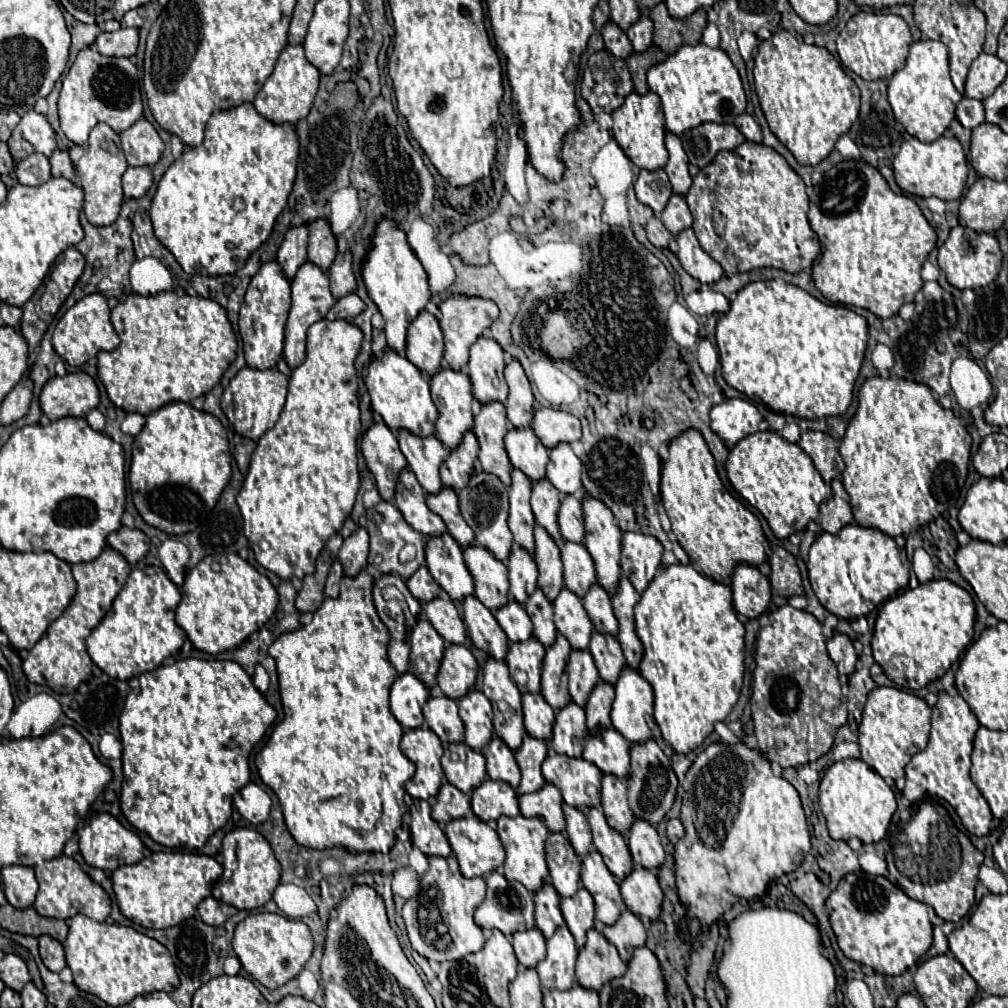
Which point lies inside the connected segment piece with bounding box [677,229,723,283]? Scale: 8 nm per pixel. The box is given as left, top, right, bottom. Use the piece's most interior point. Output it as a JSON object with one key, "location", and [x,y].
{"location":[695,261]}

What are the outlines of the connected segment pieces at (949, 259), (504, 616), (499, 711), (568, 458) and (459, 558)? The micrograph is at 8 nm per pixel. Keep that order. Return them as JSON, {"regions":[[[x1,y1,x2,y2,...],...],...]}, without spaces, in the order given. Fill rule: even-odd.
{"regions":[[[953,227,949,239,939,247,939,265,947,275,947,281,957,287,957,289,977,289,983,285,989,285,999,269,1001,269,1001,247,999,241,995,239,995,235,991,233,975,233,973,229,967,227]],[[513,599,505,607,495,611,495,619,511,643,527,641,527,637,533,635,533,623,525,613,525,607]],[[491,657,487,659,483,671,483,693,493,705,495,735,511,751,517,751,525,735,521,693,517,685,511,681,505,661,495,661]],[[561,443,555,449,551,449,549,457,551,461,547,465,547,479,559,493,573,495,577,489,583,487,581,485,583,465,567,443]],[[449,533,427,539,425,555,427,569,453,601,473,595,475,583,471,573,467,573,467,565,463,565,463,549]]]}

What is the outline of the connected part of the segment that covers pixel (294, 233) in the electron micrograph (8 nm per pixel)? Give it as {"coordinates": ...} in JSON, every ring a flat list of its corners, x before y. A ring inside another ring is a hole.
{"coordinates":[[299,225,285,233,277,261,281,263,285,277,293,279,297,269,307,261,307,225]]}

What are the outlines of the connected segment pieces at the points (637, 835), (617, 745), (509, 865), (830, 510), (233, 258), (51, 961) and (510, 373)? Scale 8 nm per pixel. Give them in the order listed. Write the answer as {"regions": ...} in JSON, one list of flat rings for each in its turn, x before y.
{"regions":[[[635,819,627,835,627,845,637,867,657,871,665,863,665,851,657,831,643,819]],[[605,729,597,735,587,733,583,759,597,765,603,773,611,773,621,781,627,781,627,777,631,777,629,749,631,743,619,731]],[[523,815,519,817,501,817,497,821,497,835,507,851,507,859,505,859,505,877,509,881,519,881,521,885,527,887,527,891,537,893,543,887,543,881,547,881,549,869,547,869,547,861,545,861,545,841,549,835,549,829,545,827,545,823,537,817,527,819]],[[833,481,831,487,833,487,831,497,827,501,823,501,823,505,819,505,817,523,823,527,823,531,837,533,847,523,853,523,853,513,851,513,851,505,849,505,849,495,841,487,841,483]],[[241,103,237,107,231,109,223,109,223,111,215,111,211,115,211,119,207,121,205,127,205,139,199,147,187,147,179,159,175,159,169,169,165,171,165,175,161,177,159,185,157,185,157,193,153,197,153,205,151,205,151,221,153,221,153,229,157,239,175,255,175,259,179,261,179,265,183,267,185,273,201,273,201,275,227,275,227,273,235,273,237,269,241,269,247,261,247,257,259,249,267,237,273,231,273,223,279,217,279,213,283,211,283,207,287,205,287,197,293,189,293,181,295,181,295,171,297,171,297,159,299,159,299,139,295,133,295,125,291,123,273,123,267,121,263,115,257,113,257,109,253,107,253,103]],[[39,937,39,953,43,963,51,969,51,971,61,971,65,967,65,953,63,953,63,945,59,941,55,941,53,937]],[[513,359,505,367,505,379,509,385,509,399,507,399,505,407,507,407,507,417,509,417,511,425,517,429,531,427,533,411,535,411,535,397,531,393,529,379,519,361]]]}

